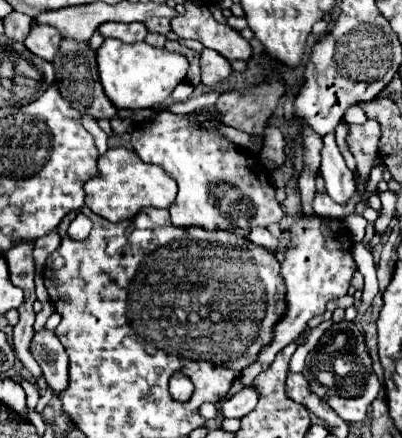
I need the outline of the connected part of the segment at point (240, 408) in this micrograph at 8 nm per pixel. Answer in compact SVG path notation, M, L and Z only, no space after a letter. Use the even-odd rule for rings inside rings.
M243 388L221 404L221 414L223 418L243 418L255 408L255 404L257 404L255 388Z

